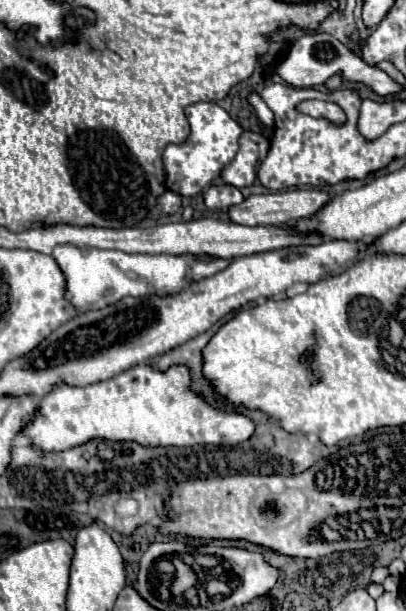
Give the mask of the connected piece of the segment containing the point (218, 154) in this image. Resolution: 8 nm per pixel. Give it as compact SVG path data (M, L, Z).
M213 102L191 104L185 108L185 116L191 126L187 140L183 144L167 144L163 150L165 188L181 196L195 196L207 188L219 176L221 168L225 168L235 158L243 130L221 106Z

